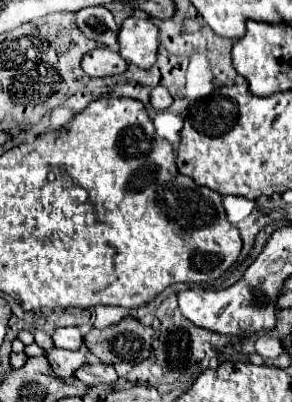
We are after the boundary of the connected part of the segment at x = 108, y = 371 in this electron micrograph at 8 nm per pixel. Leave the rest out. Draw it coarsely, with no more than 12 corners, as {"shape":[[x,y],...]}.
{"shape":[[84,365],[76,379],[86,385],[112,383],[118,373],[112,365]]}

